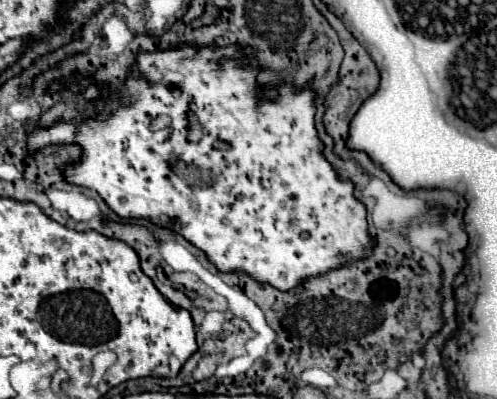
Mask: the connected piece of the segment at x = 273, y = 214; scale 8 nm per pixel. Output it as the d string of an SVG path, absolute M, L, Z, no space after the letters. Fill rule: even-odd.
M173 47L171 51L153 51L153 53L139 51L135 57L135 67L127 73L127 79L123 81L121 89L115 89L109 83L103 83L103 85L95 83L95 87L101 91L101 95L95 99L95 117L83 119L81 123L61 119L49 127L33 129L27 135L27 151L29 151L29 155L33 155L45 145L79 145L81 159L75 163L69 163L63 169L63 179L67 183L97 191L101 195L101 199L109 205L109 209L113 209L123 219L147 219L153 225L167 227L167 229L175 231L177 235L181 235L183 239L193 243L197 249L201 249L221 273L243 271L245 275L259 279L259 283L271 283L279 291L289 291L291 287L295 287L295 283L303 283L303 279L309 279L311 275L323 275L323 271L331 271L346 263L365 258L375 245L375 241L367 227L367 219L365 219L367 209L353 195L355 185L349 179L339 179L339 173L335 171L335 167L321 153L323 151L321 139L317 137L317 127L315 127L315 111L317 111L315 97L317 95L311 95L311 91L299 91L299 95L291 95L291 91L287 91L287 87L279 87L279 91L283 91L283 95L279 95L279 99L275 99L275 103L255 103L255 87L251 87L251 83L255 83L255 75L259 75L259 71L251 71L251 67L247 67L247 63L239 63L239 59L235 59L235 51L231 51L231 47L219 47L219 51L215 51L215 47ZM167 71L181 73L183 83L177 87L165 85L161 79ZM191 111L197 115L197 119L203 127L203 139L197 143L189 142L186 137L187 127L189 127L187 113L191 113ZM159 116L170 117L172 122L168 122L168 124L164 122L162 129L159 129L159 126L152 129L151 123ZM218 139L227 139L227 150L219 147L219 143L214 143L214 140Z

